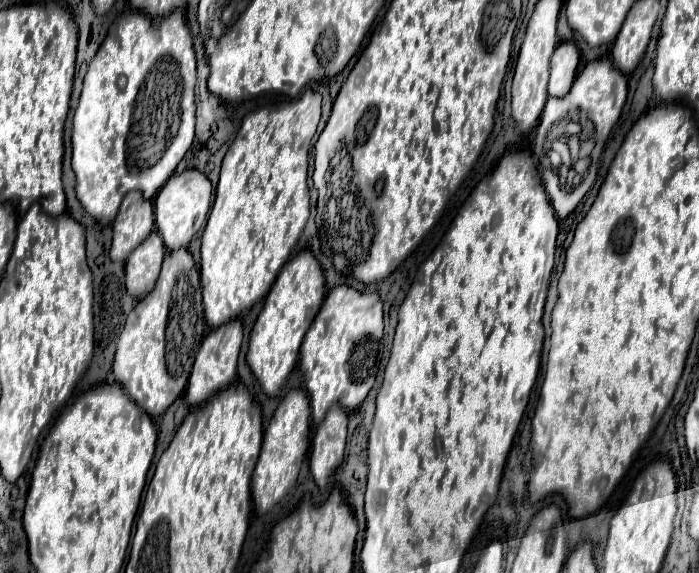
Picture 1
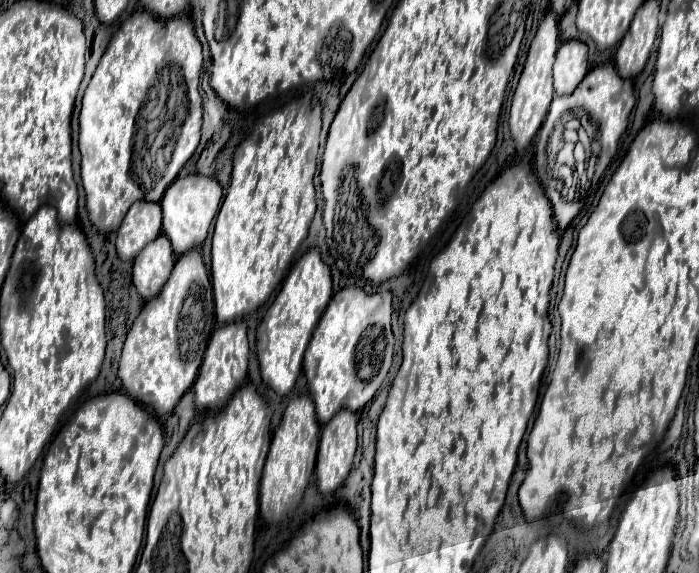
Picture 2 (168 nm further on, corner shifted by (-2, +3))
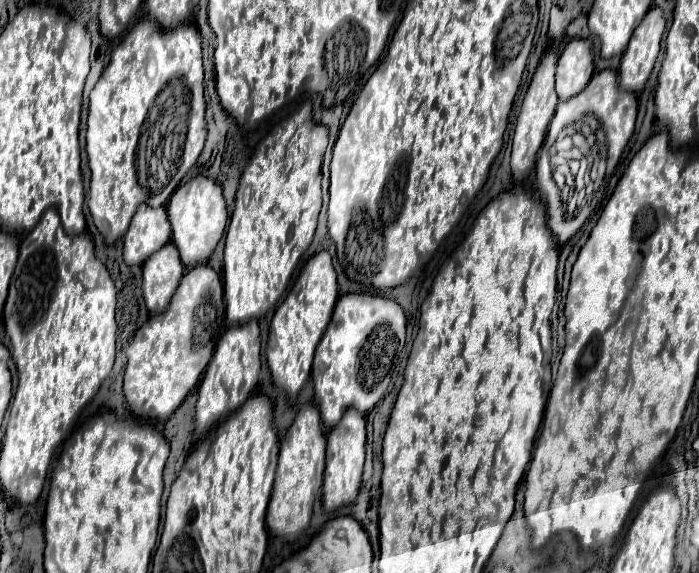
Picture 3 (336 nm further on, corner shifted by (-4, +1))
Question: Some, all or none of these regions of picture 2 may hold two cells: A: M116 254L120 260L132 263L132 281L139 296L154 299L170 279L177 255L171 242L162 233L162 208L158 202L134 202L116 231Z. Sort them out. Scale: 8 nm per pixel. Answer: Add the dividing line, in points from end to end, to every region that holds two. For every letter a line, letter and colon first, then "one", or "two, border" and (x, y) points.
A: two, border (161, 233), (145, 247), (131, 262)

